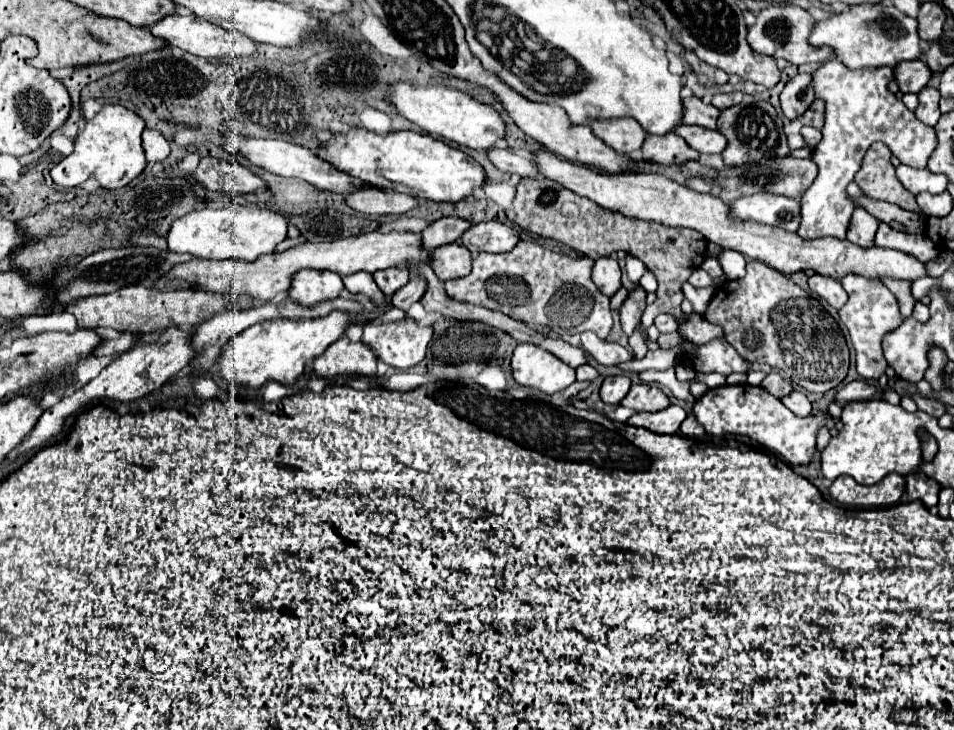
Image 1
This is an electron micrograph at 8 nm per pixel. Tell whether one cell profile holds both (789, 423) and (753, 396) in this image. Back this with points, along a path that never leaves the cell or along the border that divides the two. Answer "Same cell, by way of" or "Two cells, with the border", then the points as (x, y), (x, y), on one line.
Same cell, by way of (774, 406)

